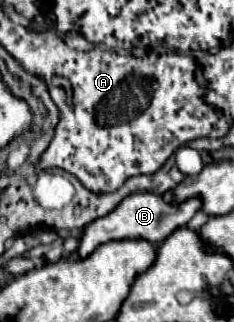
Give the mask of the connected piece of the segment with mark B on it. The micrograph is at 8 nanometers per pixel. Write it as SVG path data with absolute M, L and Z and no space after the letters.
M133 193L133 195L125 197L121 201L121 205L117 209L113 209L109 215L99 217L97 221L93 221L91 225L85 227L83 239L79 243L79 255L87 257L99 245L103 245L107 241L115 241L115 239L147 239L153 245L157 245L157 243L165 241L165 237L169 237L175 229L185 227L199 209L201 209L199 197L191 197L189 201L183 201L181 205L173 205L171 201L165 201L163 195Z

